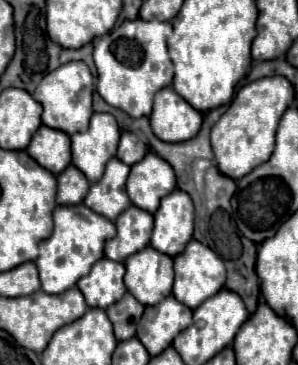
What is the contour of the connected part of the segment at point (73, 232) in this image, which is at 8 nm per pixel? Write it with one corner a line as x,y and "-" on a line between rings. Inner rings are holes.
84,204
56,206
54,210
54,232
50,238
40,242
40,256
36,260
42,290
48,294
62,294
76,286
76,282
92,270
92,266
104,256
104,242
116,234
114,222
88,210

